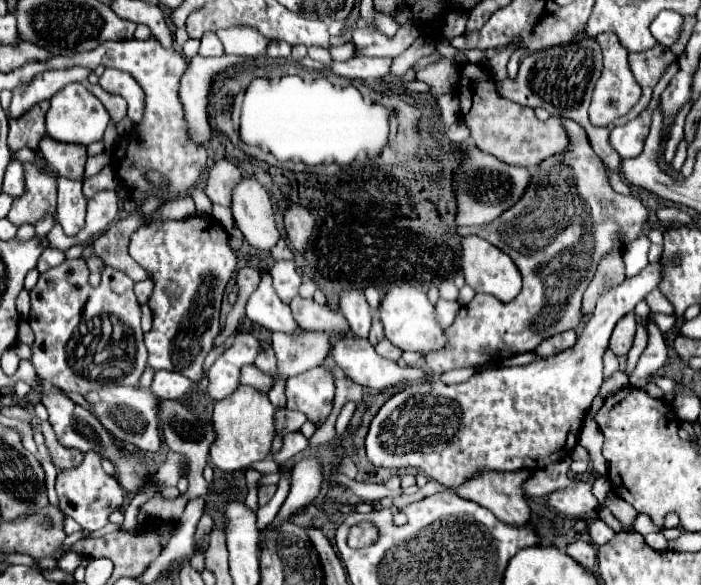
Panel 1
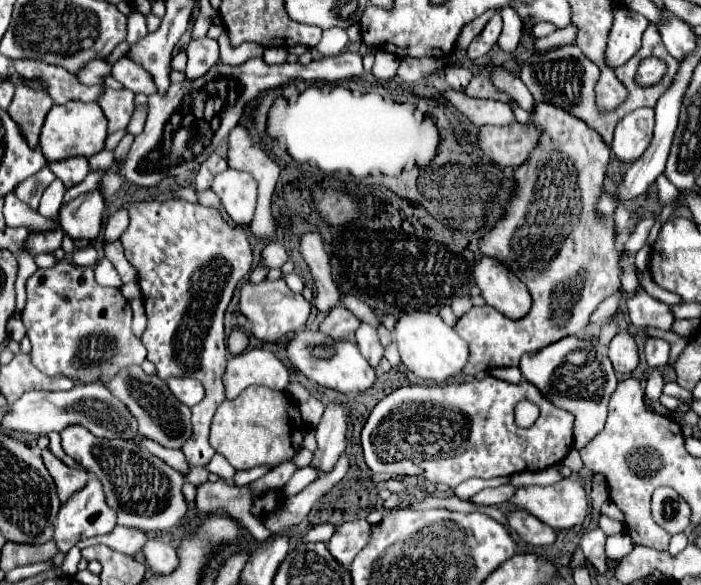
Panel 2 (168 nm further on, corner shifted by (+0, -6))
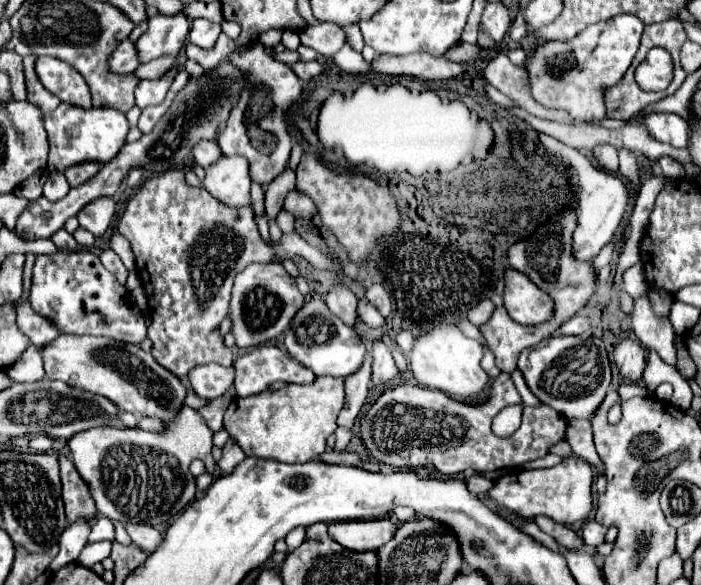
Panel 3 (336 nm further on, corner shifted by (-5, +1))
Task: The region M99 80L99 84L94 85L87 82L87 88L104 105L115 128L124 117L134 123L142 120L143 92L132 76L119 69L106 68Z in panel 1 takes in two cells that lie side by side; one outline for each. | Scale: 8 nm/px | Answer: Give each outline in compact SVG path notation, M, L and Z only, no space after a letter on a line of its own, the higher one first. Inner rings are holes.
M106 68L99 77L99 85L105 93L119 95L127 101L127 117L134 123L140 122L143 117L143 92L138 82L128 73L119 69Z
M89 82L86 84L89 91L91 91L91 93L93 93L106 108L106 112L110 115L111 123L115 125L115 128L118 128L122 119L127 117L127 101L123 100L119 95L105 93L99 84L91 85Z

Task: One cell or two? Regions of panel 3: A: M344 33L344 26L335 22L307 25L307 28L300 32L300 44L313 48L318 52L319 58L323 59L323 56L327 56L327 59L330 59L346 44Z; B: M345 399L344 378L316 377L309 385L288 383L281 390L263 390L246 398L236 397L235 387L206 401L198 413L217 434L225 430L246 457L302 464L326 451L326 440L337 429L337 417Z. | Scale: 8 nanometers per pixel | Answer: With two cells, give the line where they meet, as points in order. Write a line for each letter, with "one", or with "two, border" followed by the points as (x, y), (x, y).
A: one
B: two, border (236, 397), (223, 412), (223, 427)

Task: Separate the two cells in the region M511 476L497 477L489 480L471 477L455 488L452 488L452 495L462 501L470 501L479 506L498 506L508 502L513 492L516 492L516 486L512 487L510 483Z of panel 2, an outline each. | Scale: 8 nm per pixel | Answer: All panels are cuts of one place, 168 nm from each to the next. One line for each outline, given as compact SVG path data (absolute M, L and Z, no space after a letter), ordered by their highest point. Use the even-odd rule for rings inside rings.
M511 476L508 477L497 477L489 480L482 480L482 478L471 477L471 479L467 479L460 485L455 488L452 488L452 495L458 497L462 501L470 501L471 497L476 493L482 491L482 489L488 489L493 487L499 487L508 485L510 483Z
M509 484L502 487L485 488L473 495L471 502L479 506L502 505L502 503L508 502L508 498L512 496L513 492L516 492L516 489L516 486L512 487Z

